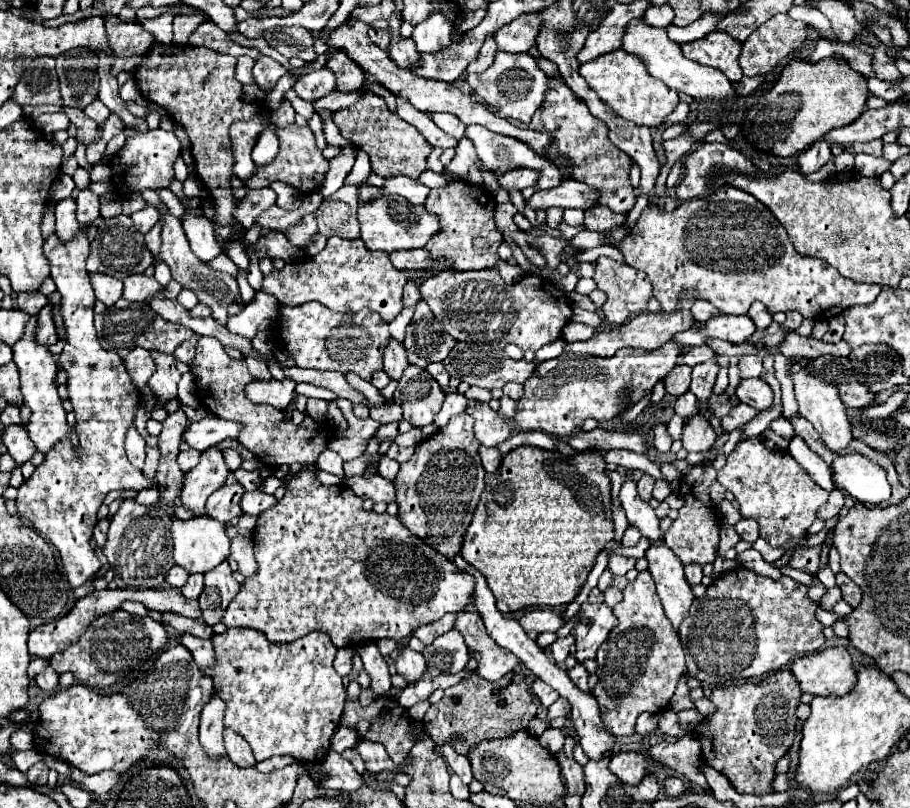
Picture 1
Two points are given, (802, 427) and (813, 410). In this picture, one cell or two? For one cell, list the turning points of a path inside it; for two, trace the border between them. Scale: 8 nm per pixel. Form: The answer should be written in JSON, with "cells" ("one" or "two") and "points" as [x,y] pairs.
{"cells":"two","points":[[799,416],[807,419],[814,426],[826,447],[836,455]]}

